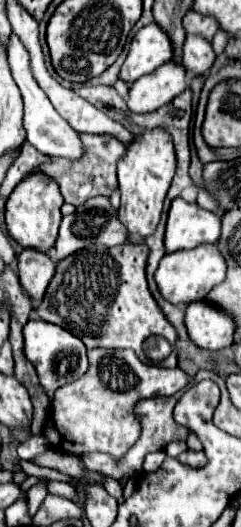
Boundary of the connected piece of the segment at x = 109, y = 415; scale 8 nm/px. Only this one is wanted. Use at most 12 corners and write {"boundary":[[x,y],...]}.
{"boundary":[[88,350],[82,378],[54,392],[54,450],[124,458],[144,398],[188,384],[134,350]]}

